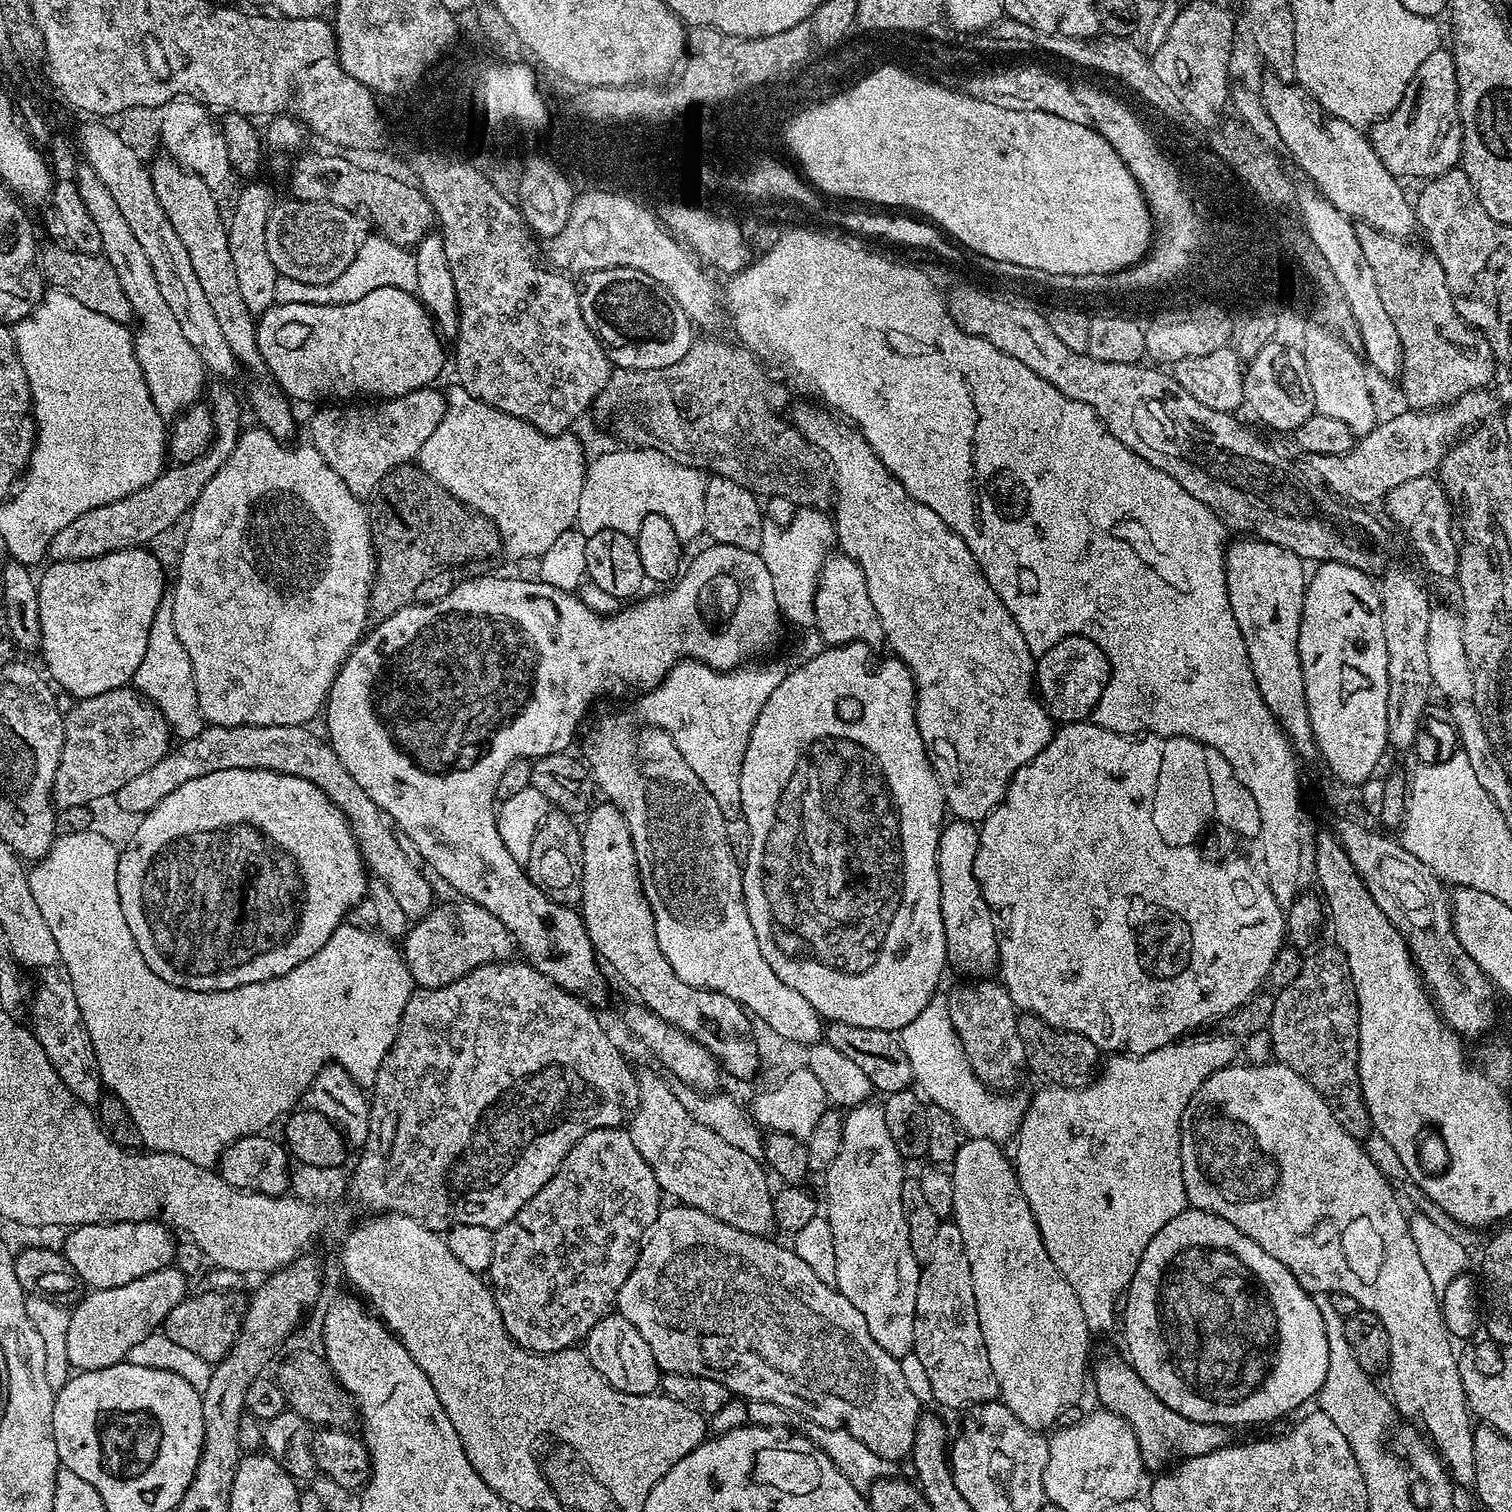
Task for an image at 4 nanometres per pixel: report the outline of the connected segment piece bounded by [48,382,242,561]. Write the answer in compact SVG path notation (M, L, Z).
M216 382L209 387L208 405L215 422L215 434L210 447L196 459L188 463L167 467L151 484L134 494L120 500L112 500L105 506L88 508L68 526L60 526L58 533L51 539L48 548L49 557L53 561L85 561L86 558L98 558L114 550L143 547L154 538L170 529L191 511L202 490L210 478L229 460L236 449L242 431L242 412L237 396L225 383Z

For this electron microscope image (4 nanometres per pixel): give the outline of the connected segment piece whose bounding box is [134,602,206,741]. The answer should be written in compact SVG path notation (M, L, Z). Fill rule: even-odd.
M171 603L161 604L160 610L154 614L152 637L146 642L146 654L136 671L134 687L140 695L151 700L156 705L156 709L164 715L168 727L171 728L172 735L177 741L189 740L198 734L202 734L206 721L198 706L198 694L194 686L194 666L190 666L190 654L186 654L182 642L178 642L178 638L174 634L174 614L172 613Z

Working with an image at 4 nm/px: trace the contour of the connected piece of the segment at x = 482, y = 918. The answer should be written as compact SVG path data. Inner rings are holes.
M456 898L453 904L437 903L407 929L402 943L403 963L408 966L413 985L421 988L441 988L478 966L509 959L514 952L514 941L506 926L490 910L463 898Z

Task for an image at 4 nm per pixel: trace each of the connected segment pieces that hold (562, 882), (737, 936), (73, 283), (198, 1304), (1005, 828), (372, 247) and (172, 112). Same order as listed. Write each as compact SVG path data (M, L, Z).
M559 810L549 811L544 823L534 834L534 842L530 846L530 854L526 871L543 892L557 900L559 904L575 905L580 899L580 883L582 882L582 828L576 824L571 815Z
M608 716L598 721L588 733L583 733L582 759L597 789L605 792L608 795L605 797L626 818L634 842L634 858L638 858L640 885L654 914L658 946L666 962L670 962L670 970L690 986L708 988L740 1001L755 1019L766 1022L790 1042L807 1046L821 1043L826 1032L825 1021L812 1011L810 1002L806 1002L798 990L786 986L786 982L770 970L770 962L762 958L754 926L750 926L750 914L746 914L742 864L734 858L730 842L726 842L726 820L722 810L718 810L718 802L714 802L710 790L702 786L702 778L690 770L668 732L641 726L633 720L628 716Z
M60 242L50 244L52 245L49 248L39 249L38 263L40 273L53 289L76 296L82 308L94 310L98 316L110 318L114 324L128 326L128 323L133 323L130 298L126 298L126 290L122 290L122 282L118 282L114 266L110 266L103 254L97 254L92 250L80 252L79 249Z
M215 1290L216 1292L204 1292L201 1296L189 1295L170 1314L166 1314L162 1325L162 1334L190 1350L190 1354L197 1361L209 1366L215 1366L223 1356L227 1356L234 1342L240 1336L240 1325L244 1323L244 1309L246 1296L240 1290Z
M1088 720L1061 723L1053 731L1050 743L1014 774L1008 783L1004 801L979 825L980 841L978 854L974 858L974 878L978 878L982 898L986 898L996 922L1000 941L998 976L1004 989L1021 1013L1033 1012L1050 1026L1082 1034L1108 1054L1150 1054L1150 1050L1167 1048L1183 1037L1188 1032L1188 1024L1196 1024L1196 1021L1216 1012L1221 1016L1231 1012L1233 1005L1249 997L1248 992L1255 988L1256 981L1262 980L1265 969L1269 969L1286 935L1286 912L1281 901L1274 898L1267 880L1252 876L1250 867L1244 868L1242 878L1200 860L1186 860L1184 870L1162 870L1162 864L1158 864L1160 860L1156 860L1160 858L1156 856L1158 844L1136 844L1136 816L1132 816L1136 812L1128 812L1134 802L1130 798L1130 790L1138 792L1148 772L1148 760L1155 761L1160 749L1161 741L1152 734L1133 738L1122 732L1111 732Z
M369 235L357 250L356 256L329 284L307 284L294 278L281 276L276 287L276 298L281 304L345 304L358 302L358 298L366 298L370 290L378 290L382 286L394 286L412 292L418 286L418 266L416 257L409 249L384 239L383 235Z
M174 96L172 101L163 104L163 107L158 112L158 140L159 143L164 143L163 151L167 155L173 156L182 167L188 168L194 174L198 174L201 178L213 186L224 184L228 180L228 172L233 171L232 163L228 157L226 150L226 142L224 133L218 120L211 116L213 114L210 108L205 104L200 104L192 97Z

